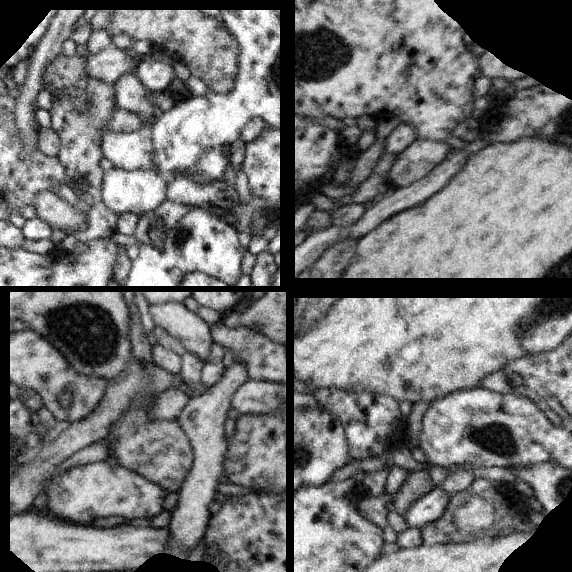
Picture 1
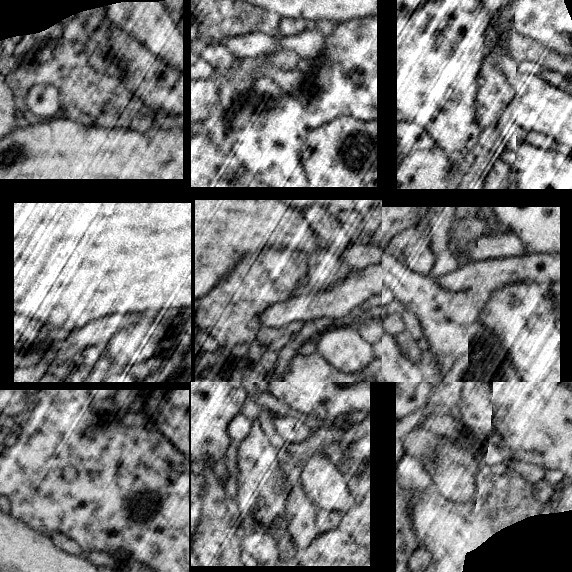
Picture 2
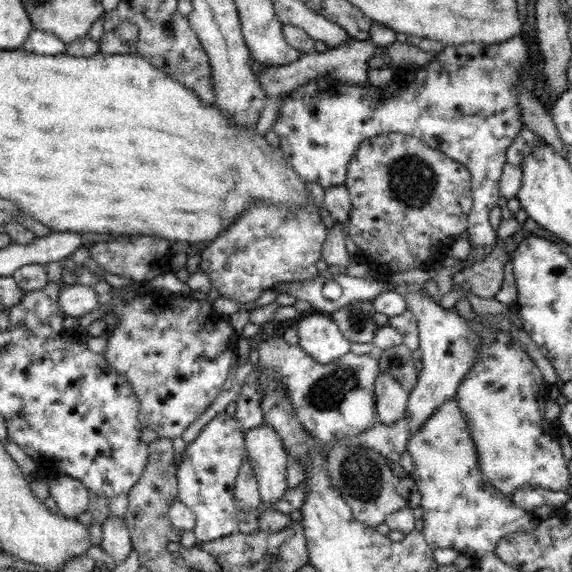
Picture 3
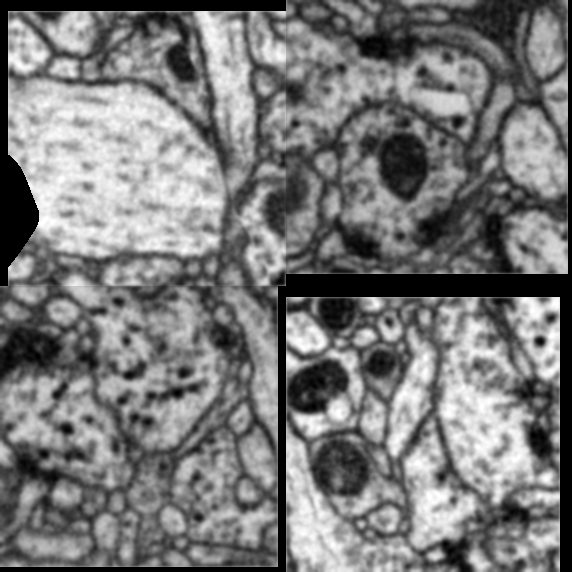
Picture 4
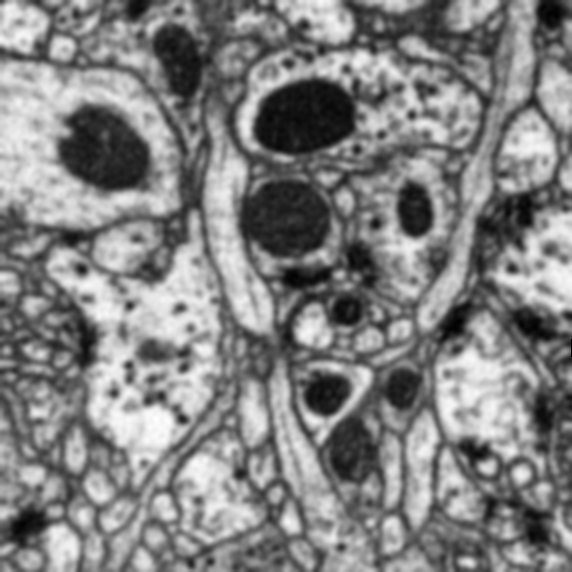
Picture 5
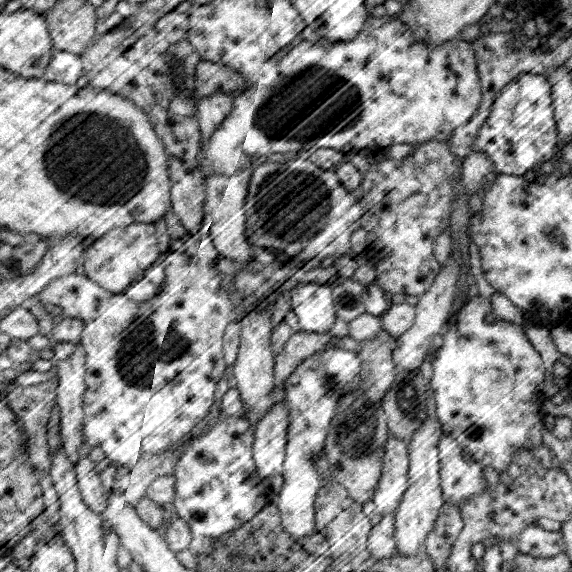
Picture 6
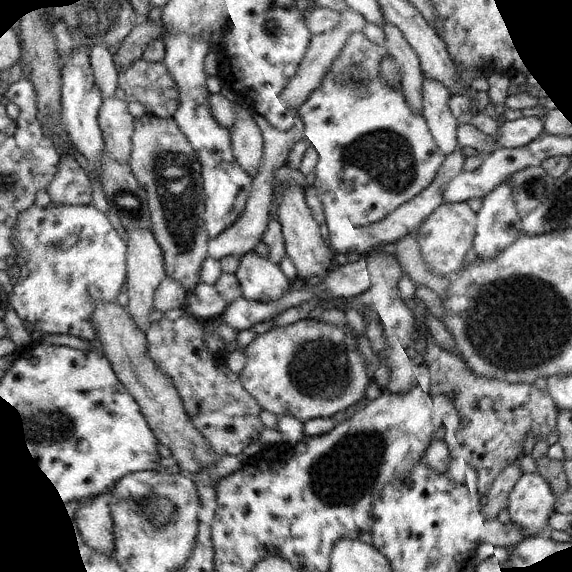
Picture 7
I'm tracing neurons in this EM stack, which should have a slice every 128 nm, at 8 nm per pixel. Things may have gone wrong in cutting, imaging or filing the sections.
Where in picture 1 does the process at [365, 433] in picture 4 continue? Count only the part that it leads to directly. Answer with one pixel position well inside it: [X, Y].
[194, 333]

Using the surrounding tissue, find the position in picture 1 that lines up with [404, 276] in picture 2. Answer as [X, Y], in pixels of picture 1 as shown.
[204, 395]

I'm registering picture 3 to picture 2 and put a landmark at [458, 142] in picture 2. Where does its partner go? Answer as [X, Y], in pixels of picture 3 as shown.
[487, 191]

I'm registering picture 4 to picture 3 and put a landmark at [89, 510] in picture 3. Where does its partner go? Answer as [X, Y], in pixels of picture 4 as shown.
[86, 519]

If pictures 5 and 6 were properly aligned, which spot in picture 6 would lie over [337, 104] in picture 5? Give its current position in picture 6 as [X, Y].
[341, 90]

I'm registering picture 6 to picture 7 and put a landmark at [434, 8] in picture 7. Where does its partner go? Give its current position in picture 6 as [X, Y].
[36, 480]

